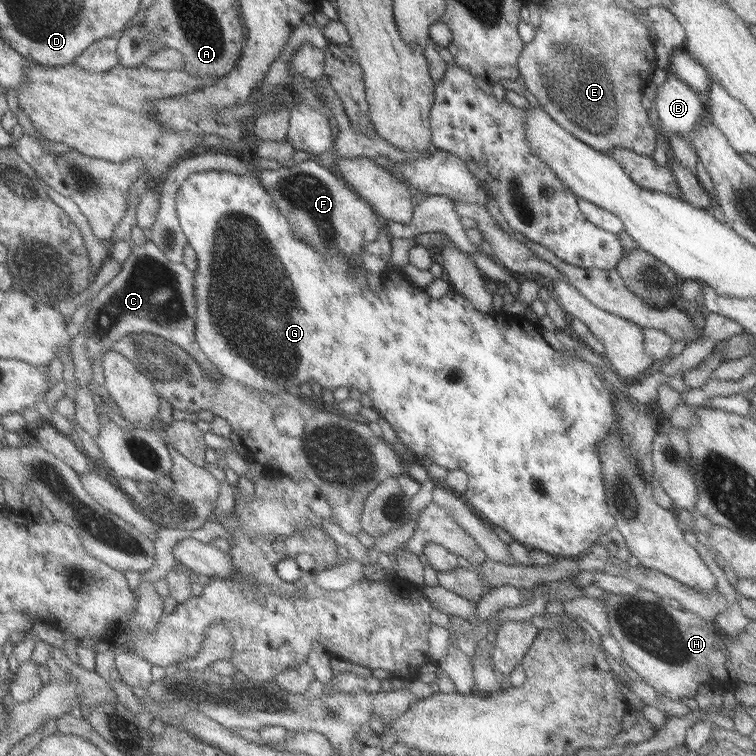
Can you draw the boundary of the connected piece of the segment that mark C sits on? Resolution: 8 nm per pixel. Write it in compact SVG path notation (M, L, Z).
M124 237L123 240L133 246L131 254L122 263L122 268L100 292L88 302L91 306L91 315L83 323L89 330L87 337L87 350L91 359L103 357L109 350L113 349L115 342L128 336L150 337L152 335L160 336L180 346L189 356L193 356L199 366L211 374L211 376L221 376L219 369L207 358L207 354L201 350L197 342L197 301L194 290L194 272L189 270L185 264L171 262L167 255L159 249L155 243L147 240L143 245L137 245L130 237Z

